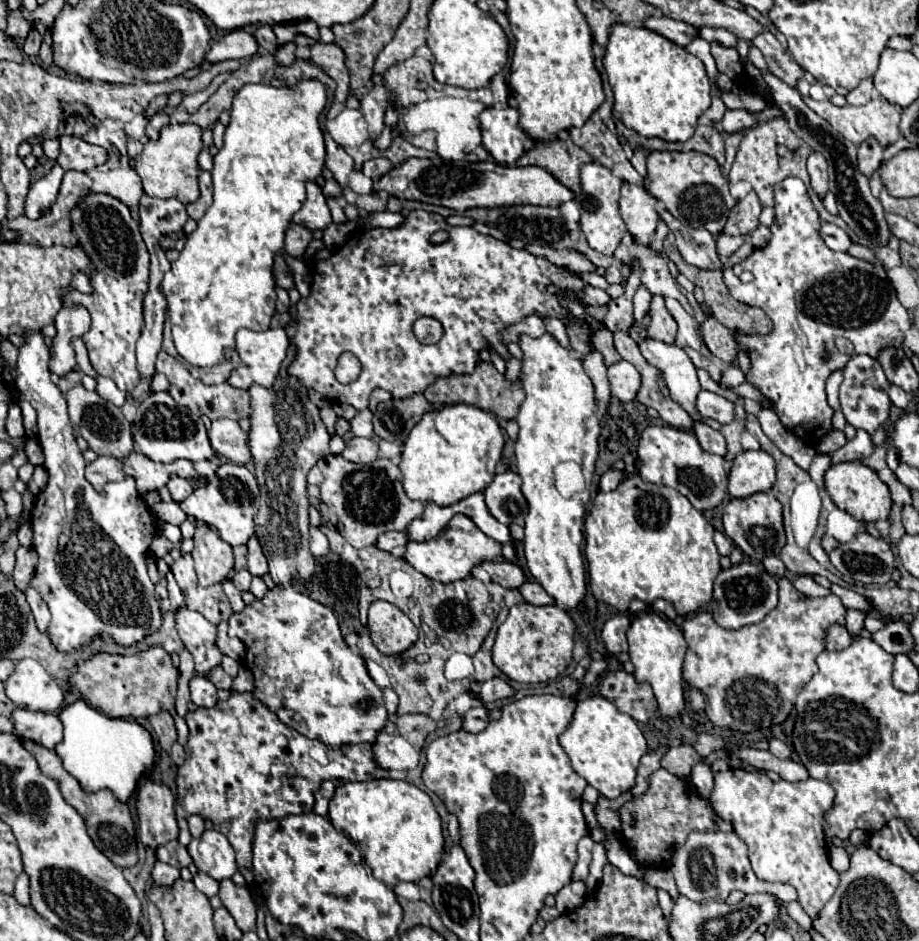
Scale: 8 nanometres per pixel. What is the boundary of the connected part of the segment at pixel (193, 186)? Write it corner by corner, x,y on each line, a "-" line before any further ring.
167,124
161,130
159,140
149,140
143,146
143,152
135,156
135,170
143,180
145,194
153,198
177,198
179,202
191,204
199,198
199,184
197,184
197,156
203,150
201,142
201,128
197,124

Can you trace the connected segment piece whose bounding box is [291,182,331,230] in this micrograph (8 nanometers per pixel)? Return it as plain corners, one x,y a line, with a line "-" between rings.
307,182
307,200
291,220
309,230
317,230
317,228
323,230
331,224
331,214
329,214
325,196
321,192
321,186
317,182

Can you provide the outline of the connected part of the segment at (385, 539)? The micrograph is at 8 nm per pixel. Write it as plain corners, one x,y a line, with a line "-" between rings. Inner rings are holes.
391,530
391,532
381,534
381,538
377,538
377,546
379,546
381,550
391,550
391,548
395,548
395,546
405,546
407,540
409,540
409,536
407,536
405,530
401,530
401,532

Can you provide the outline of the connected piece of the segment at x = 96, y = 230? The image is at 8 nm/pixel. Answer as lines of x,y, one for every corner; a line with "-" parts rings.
89,194
87,200
81,202
71,212
71,218
73,218
73,228
77,232
81,246
85,246
85,252
89,254
91,262
97,266
97,274
91,276
93,294
81,294
77,290
71,290
63,298
63,304
69,304
69,306
81,304
89,310
91,330
83,336
83,342
87,346
93,368
101,376
111,378
119,390
133,392
141,380
137,374
137,364
135,364
135,342
143,330
143,298
145,298
145,292
149,290
149,254
147,254
145,242
141,238
139,224
133,222
129,208
123,202
117,202
117,198
113,198
109,194

